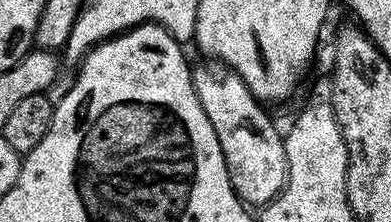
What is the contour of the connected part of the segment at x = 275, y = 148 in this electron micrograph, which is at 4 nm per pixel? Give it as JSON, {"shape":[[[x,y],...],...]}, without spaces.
{"shape":[[[201,64],[197,68],[196,65],[192,69],[193,86],[195,94],[203,106],[203,114],[207,114],[207,118],[211,118],[211,126],[219,138],[219,146],[223,150],[223,158],[231,186],[238,198],[246,205],[264,206],[270,204],[284,190],[285,175],[289,173],[282,133],[280,131],[277,133],[272,118],[264,112],[266,109],[254,98],[249,87],[243,82],[243,78],[239,78],[239,74],[235,74],[224,66],[213,67],[217,68],[208,68],[205,64]]]}

